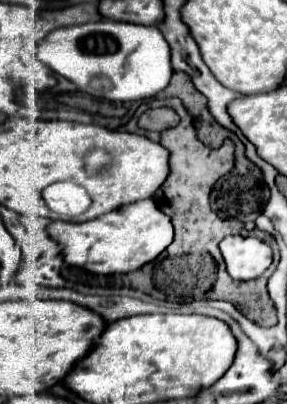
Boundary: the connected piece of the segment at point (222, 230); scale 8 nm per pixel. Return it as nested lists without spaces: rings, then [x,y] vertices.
[[[170,98],[170,100],[164,100],[164,104],[172,106],[176,110],[176,114],[180,116],[180,124],[176,128],[168,128],[164,132],[146,132],[146,130],[134,130],[146,138],[150,138],[152,142],[160,142],[160,146],[164,146],[170,154],[170,174],[166,178],[166,182],[160,186],[160,190],[154,194],[154,200],[164,206],[164,212],[172,218],[172,224],[174,224],[174,242],[150,264],[146,264],[144,268],[140,268],[138,272],[134,274],[128,274],[128,282],[132,288],[138,288],[158,300],[168,300],[168,302],[194,302],[194,300],[212,300],[208,298],[208,288],[212,286],[214,278],[216,278],[216,262],[218,260],[224,260],[220,250],[218,250],[218,244],[222,238],[230,236],[230,234],[238,234],[238,220],[222,220],[218,218],[212,208],[210,208],[210,190],[214,186],[214,182],[222,176],[222,174],[228,174],[234,166],[234,146],[232,144],[224,144],[222,148],[218,150],[212,150],[208,146],[204,146],[198,138],[196,138],[196,132],[194,132],[194,126],[192,126],[192,116],[188,114],[188,110],[184,108],[184,104],[178,100],[178,98]]]

